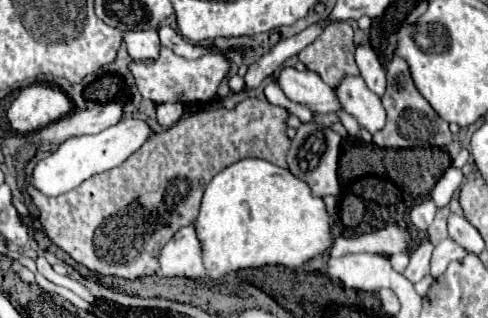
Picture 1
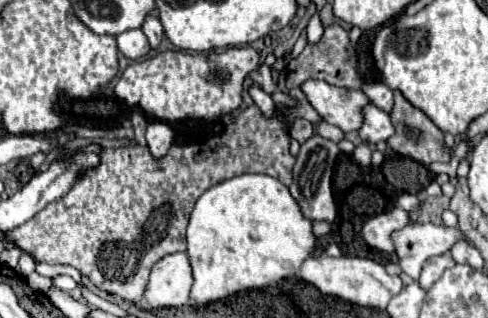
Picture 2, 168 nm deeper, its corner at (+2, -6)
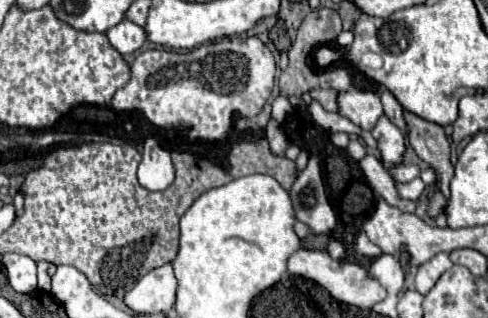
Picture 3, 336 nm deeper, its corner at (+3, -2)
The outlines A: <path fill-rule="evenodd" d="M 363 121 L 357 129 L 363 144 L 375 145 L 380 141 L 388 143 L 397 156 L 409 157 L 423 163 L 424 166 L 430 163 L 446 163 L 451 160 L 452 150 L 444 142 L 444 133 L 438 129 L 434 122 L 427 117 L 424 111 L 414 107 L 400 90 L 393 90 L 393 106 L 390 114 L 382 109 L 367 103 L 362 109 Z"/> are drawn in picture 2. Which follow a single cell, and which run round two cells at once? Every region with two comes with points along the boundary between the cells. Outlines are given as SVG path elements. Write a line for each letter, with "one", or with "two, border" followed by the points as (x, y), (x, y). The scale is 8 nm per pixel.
A: two, border (389, 114), (394, 131), (386, 141)

